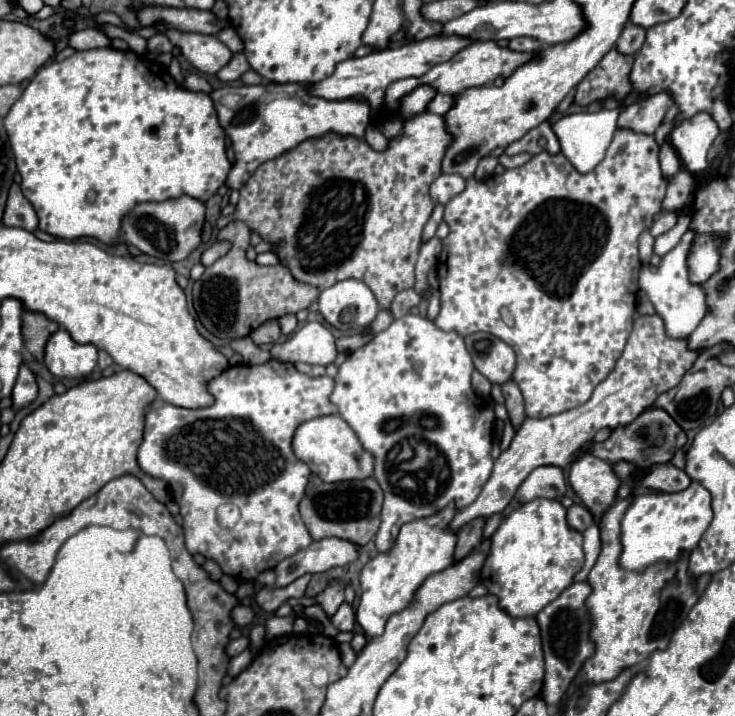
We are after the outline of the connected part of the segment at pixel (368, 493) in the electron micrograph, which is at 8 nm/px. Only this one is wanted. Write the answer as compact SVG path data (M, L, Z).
M311 475L307 491L299 503L301 517L315 541L323 537L339 537L357 545L367 545L379 529L379 513L383 505L383 491L379 483L369 477L365 481L349 481L325 485L317 475Z

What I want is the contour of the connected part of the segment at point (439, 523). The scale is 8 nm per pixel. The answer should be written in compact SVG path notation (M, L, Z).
M449 503L445 509L441 509L431 517L405 523L401 527L395 545L387 553L379 553L363 567L361 571L363 593L357 607L357 623L361 625L367 637L381 635L381 627L385 627L387 619L411 603L415 589L425 581L425 577L453 563L457 533L449 531L449 519L453 519L455 513L457 513L455 503Z

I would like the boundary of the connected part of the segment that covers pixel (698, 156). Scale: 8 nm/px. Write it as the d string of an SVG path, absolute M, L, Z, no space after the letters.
M699 111L697 115L681 121L669 141L677 149L681 161L691 173L701 173L709 167L707 153L713 145L713 141L719 137L719 127L711 113Z

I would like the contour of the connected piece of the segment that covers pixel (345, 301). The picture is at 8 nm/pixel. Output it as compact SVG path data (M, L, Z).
M345 279L319 295L319 311L337 329L367 327L379 313L379 303L369 287L357 279Z

